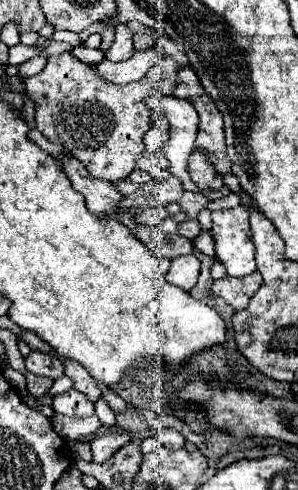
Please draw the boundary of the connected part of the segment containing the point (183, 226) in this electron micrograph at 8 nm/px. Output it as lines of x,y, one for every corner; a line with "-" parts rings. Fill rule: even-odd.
181,222
179,224
179,230
177,230
181,236
185,236
185,238
197,238
201,232
203,232
203,228
201,228
201,224
199,222

